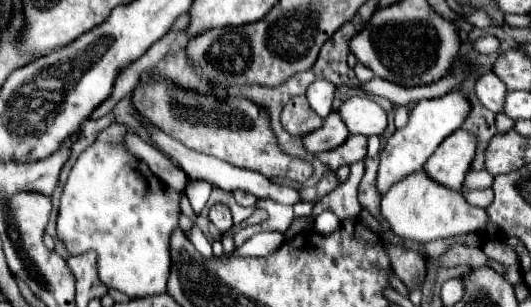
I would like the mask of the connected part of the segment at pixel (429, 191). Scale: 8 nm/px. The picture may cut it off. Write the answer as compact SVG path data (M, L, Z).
M421 169L419 173L411 173L411 177L397 181L381 201L383 217L389 221L391 229L405 239L413 239L417 243L427 243L433 239L447 239L455 235L471 233L479 227L485 227L487 213L485 209L467 205L463 195L453 189L445 189L437 181L431 181L427 173Z

